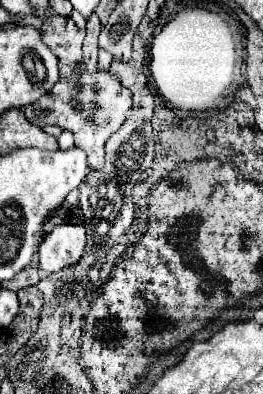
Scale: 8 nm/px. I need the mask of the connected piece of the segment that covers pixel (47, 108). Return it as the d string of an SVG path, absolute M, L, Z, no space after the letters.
M26 16L19 25L37 28L49 46L49 50L59 58L59 82L45 94L37 104L25 108L25 116L31 124L43 128L47 124L69 130L75 136L75 146L87 152L89 168L103 166L105 162L105 142L107 138L119 130L125 122L127 112L131 110L131 92L115 78L111 72L97 70L89 72L81 58L81 40L85 38L85 30L79 30L71 18L55 16L49 22L41 22L33 16Z

